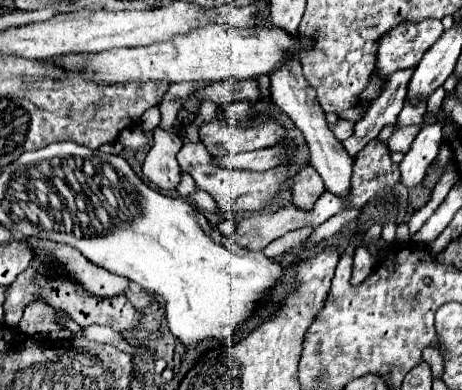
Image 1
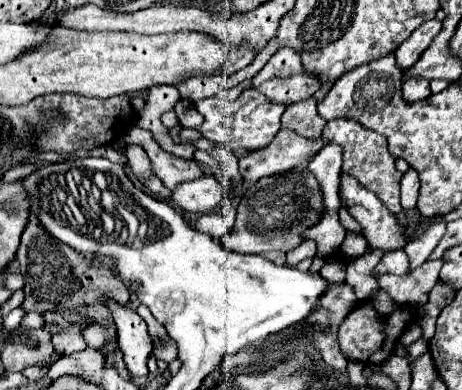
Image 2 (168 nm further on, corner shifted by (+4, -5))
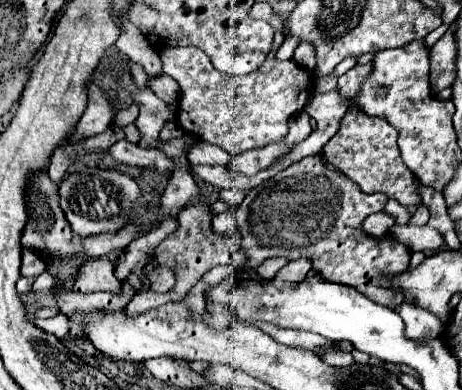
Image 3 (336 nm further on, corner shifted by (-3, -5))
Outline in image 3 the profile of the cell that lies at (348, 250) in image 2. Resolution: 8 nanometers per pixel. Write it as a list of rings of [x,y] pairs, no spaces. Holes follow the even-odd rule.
[[[381,211],[381,213],[375,213],[375,215],[369,215],[367,219],[365,219],[365,231],[369,231],[369,235],[385,235],[385,231],[389,229],[389,227],[393,227],[395,225],[395,217],[393,215],[389,215],[389,213],[385,213],[385,211]]]

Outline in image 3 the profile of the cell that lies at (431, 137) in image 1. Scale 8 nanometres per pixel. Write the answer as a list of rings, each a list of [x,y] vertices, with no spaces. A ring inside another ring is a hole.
[[[419,205],[415,211],[413,211],[413,215],[411,215],[411,219],[409,219],[409,223],[411,225],[427,225],[427,221],[429,221],[429,209],[427,207],[423,207],[423,205]]]

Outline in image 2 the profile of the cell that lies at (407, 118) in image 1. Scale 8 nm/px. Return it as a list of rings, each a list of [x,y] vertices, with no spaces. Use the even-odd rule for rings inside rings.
[[[408,81],[402,85],[402,99],[406,103],[416,103],[422,101],[430,95],[430,87],[428,81]]]

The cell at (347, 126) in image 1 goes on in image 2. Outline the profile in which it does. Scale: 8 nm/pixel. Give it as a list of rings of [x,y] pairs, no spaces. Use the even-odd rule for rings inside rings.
[[[280,129],[268,147],[240,159],[240,173],[246,181],[256,183],[262,177],[286,173],[304,165],[324,145],[328,145],[328,141],[322,135],[312,141],[296,135],[294,131]]]

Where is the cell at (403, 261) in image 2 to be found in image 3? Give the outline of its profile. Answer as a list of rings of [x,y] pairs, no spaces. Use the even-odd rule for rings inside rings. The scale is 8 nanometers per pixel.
[[[319,155],[307,157],[295,165],[289,167],[289,171],[281,171],[273,179],[267,179],[259,187],[251,189],[243,201],[235,209],[235,223],[239,233],[243,235],[241,245],[249,255],[249,263],[245,265],[245,271],[255,271],[265,259],[269,257],[287,257],[293,259],[311,259],[313,269],[321,273],[323,279],[355,287],[357,291],[365,293],[369,291],[369,285],[381,287],[383,285],[383,273],[385,275],[397,275],[399,271],[405,271],[409,267],[411,251],[393,237],[379,237],[373,239],[363,231],[363,221],[371,213],[383,211],[387,203],[387,195],[367,195],[359,189],[357,183],[353,183],[349,177],[345,177],[339,171],[327,169]]]

